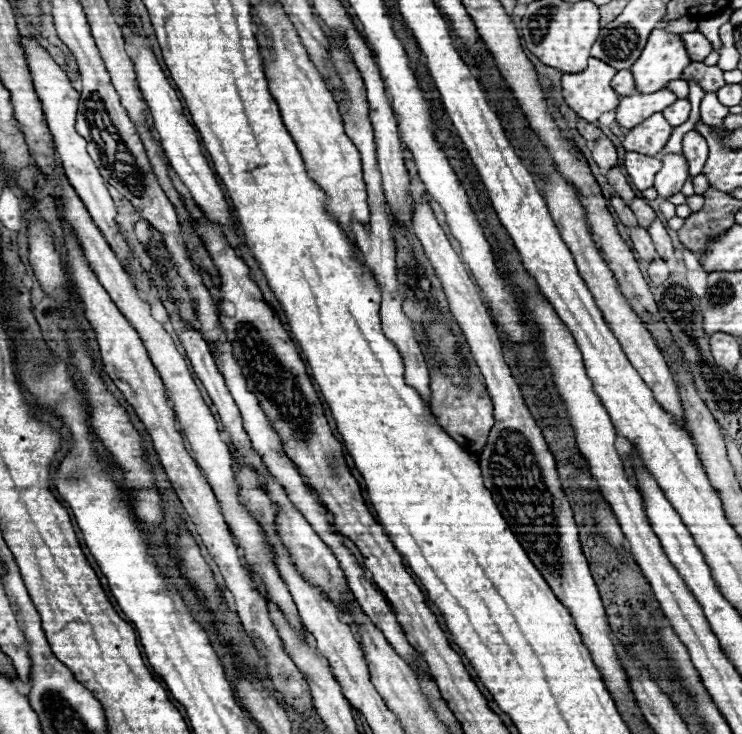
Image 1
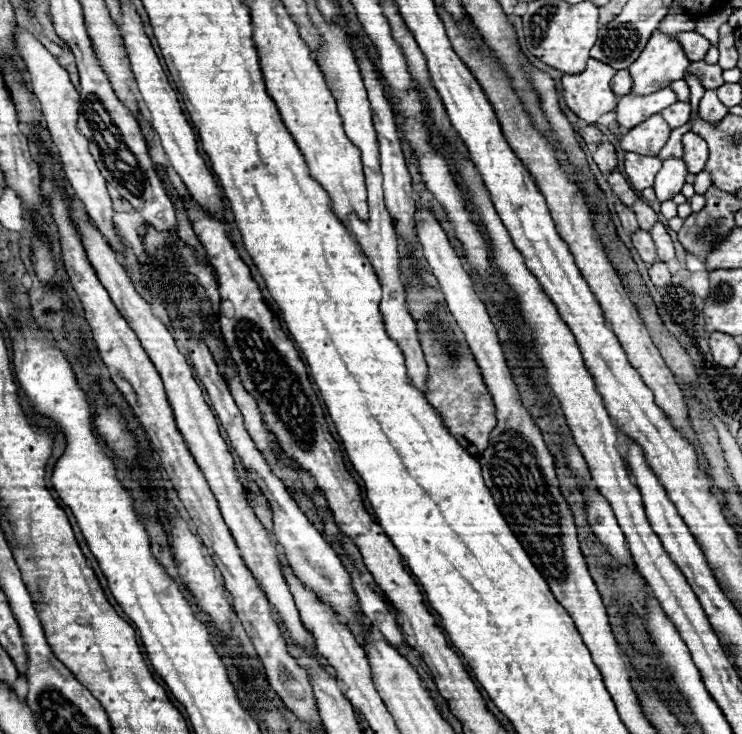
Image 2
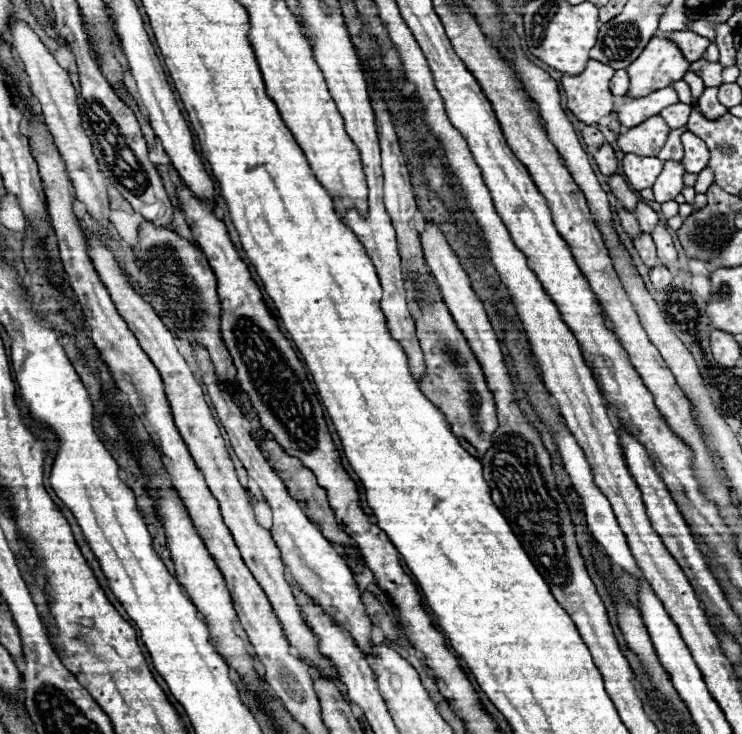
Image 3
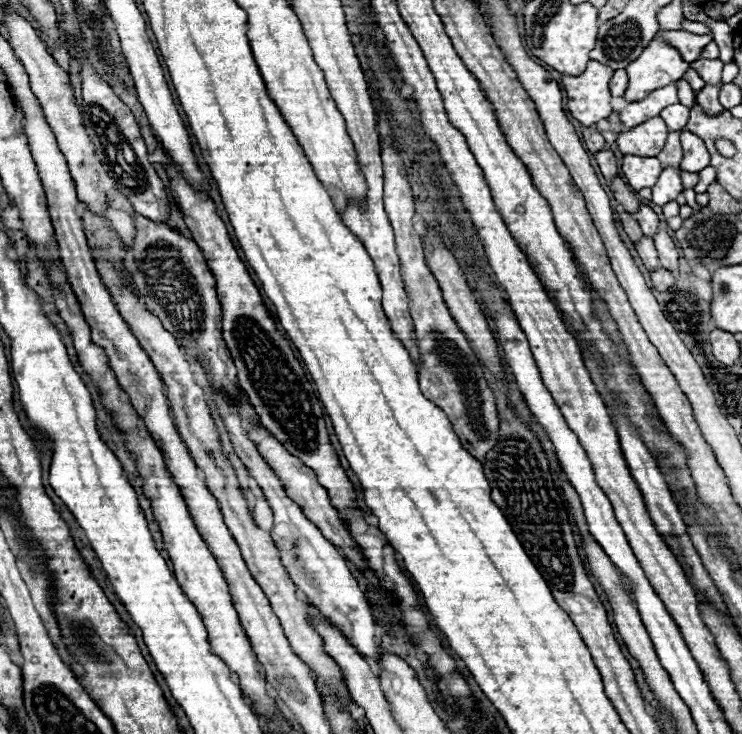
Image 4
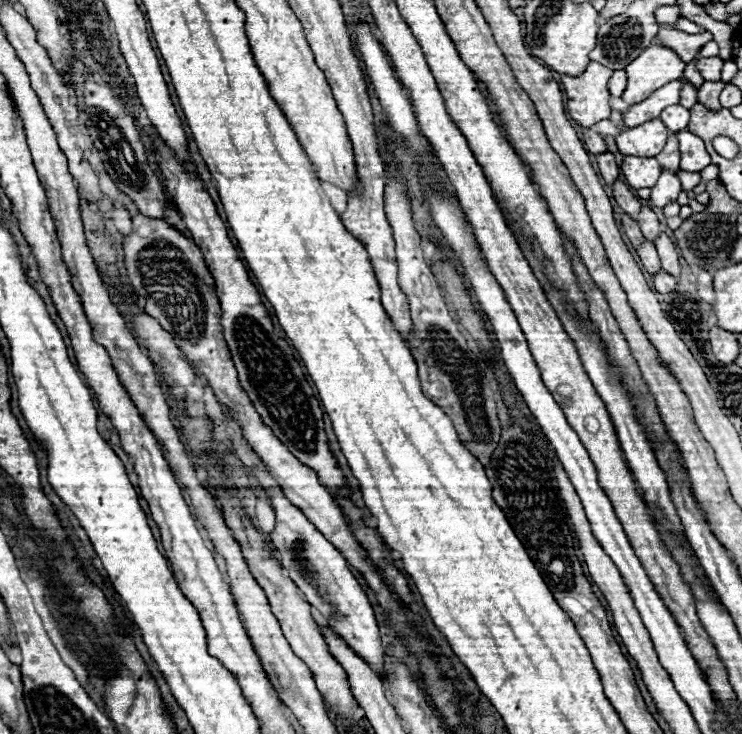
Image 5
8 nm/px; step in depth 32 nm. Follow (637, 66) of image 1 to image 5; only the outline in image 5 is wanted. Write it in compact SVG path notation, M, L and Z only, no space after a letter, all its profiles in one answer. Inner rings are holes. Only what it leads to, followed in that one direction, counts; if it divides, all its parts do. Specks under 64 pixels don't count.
M652 44L628 64L628 84L622 100L626 102L626 106L646 100L656 88L662 88L672 80L680 80L684 68L686 62L682 62L670 48Z

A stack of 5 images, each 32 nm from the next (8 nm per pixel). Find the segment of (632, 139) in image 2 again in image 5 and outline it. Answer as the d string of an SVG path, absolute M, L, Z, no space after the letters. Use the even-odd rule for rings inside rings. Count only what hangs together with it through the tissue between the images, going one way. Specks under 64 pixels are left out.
M656 118L636 128L622 130L616 136L616 144L624 156L648 158L662 152L662 148L666 146L666 138L668 138L668 128L662 124L660 118Z

